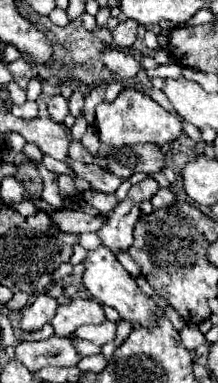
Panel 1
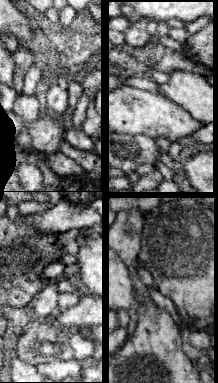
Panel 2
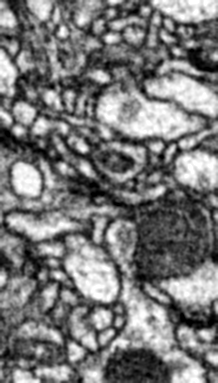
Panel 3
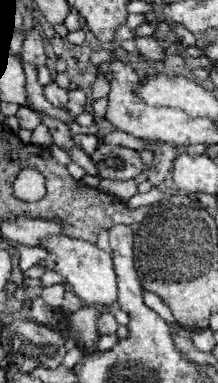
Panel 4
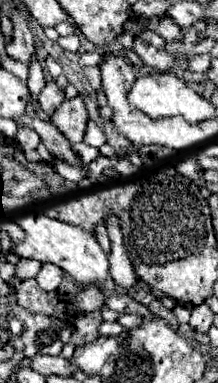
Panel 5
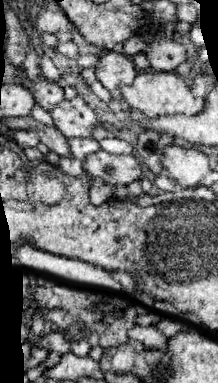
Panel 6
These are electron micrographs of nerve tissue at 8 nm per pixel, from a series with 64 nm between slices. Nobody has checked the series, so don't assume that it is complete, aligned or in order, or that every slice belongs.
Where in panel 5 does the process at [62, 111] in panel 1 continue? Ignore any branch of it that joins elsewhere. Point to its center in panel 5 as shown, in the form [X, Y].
[52, 96]

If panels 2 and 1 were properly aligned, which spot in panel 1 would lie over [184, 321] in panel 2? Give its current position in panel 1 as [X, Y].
[179, 318]

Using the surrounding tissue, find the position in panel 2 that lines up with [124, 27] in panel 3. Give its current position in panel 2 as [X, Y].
[132, 29]

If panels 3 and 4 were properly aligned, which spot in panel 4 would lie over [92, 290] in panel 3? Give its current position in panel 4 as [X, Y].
[93, 294]

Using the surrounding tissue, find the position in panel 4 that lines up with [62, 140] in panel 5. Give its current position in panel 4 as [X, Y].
[61, 126]

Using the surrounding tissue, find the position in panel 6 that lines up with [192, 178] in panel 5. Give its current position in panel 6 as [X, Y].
[211, 202]

